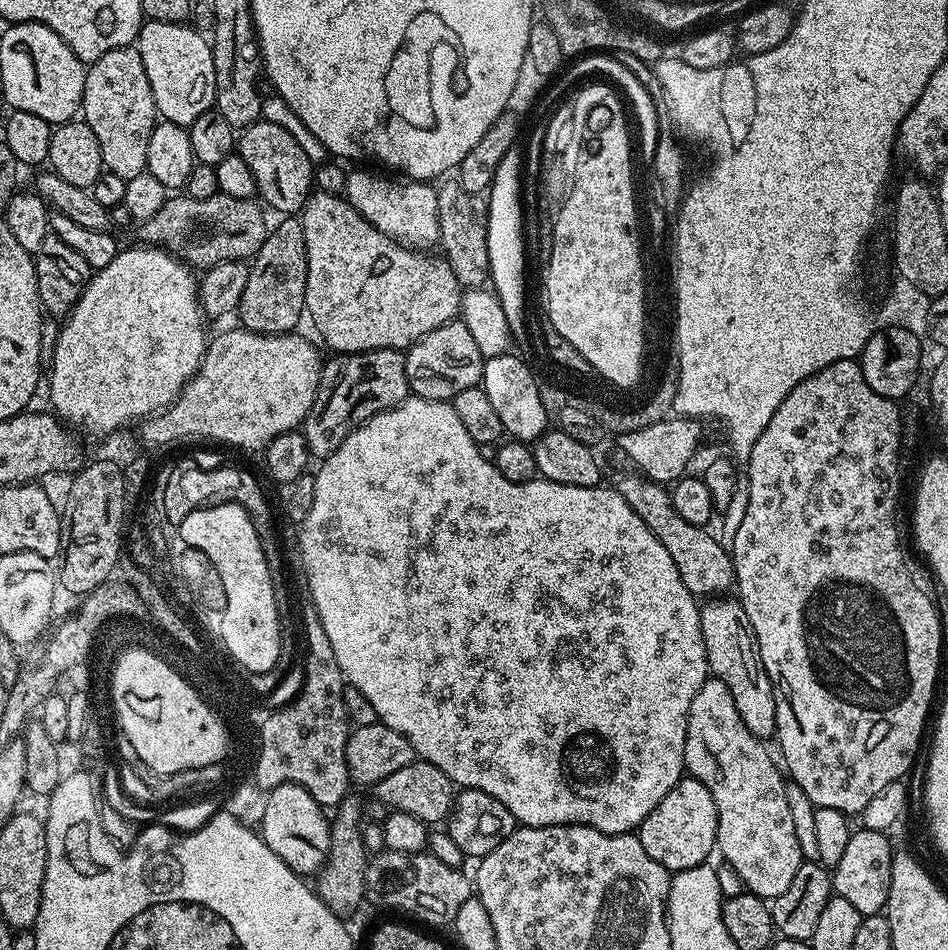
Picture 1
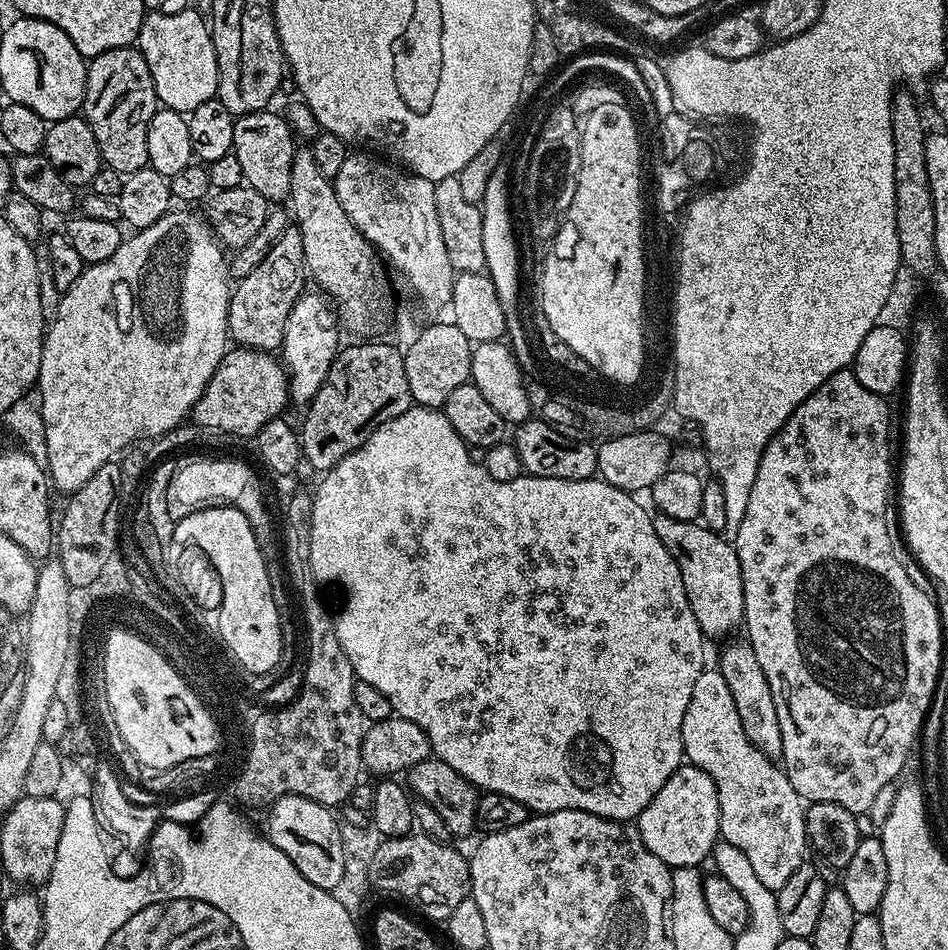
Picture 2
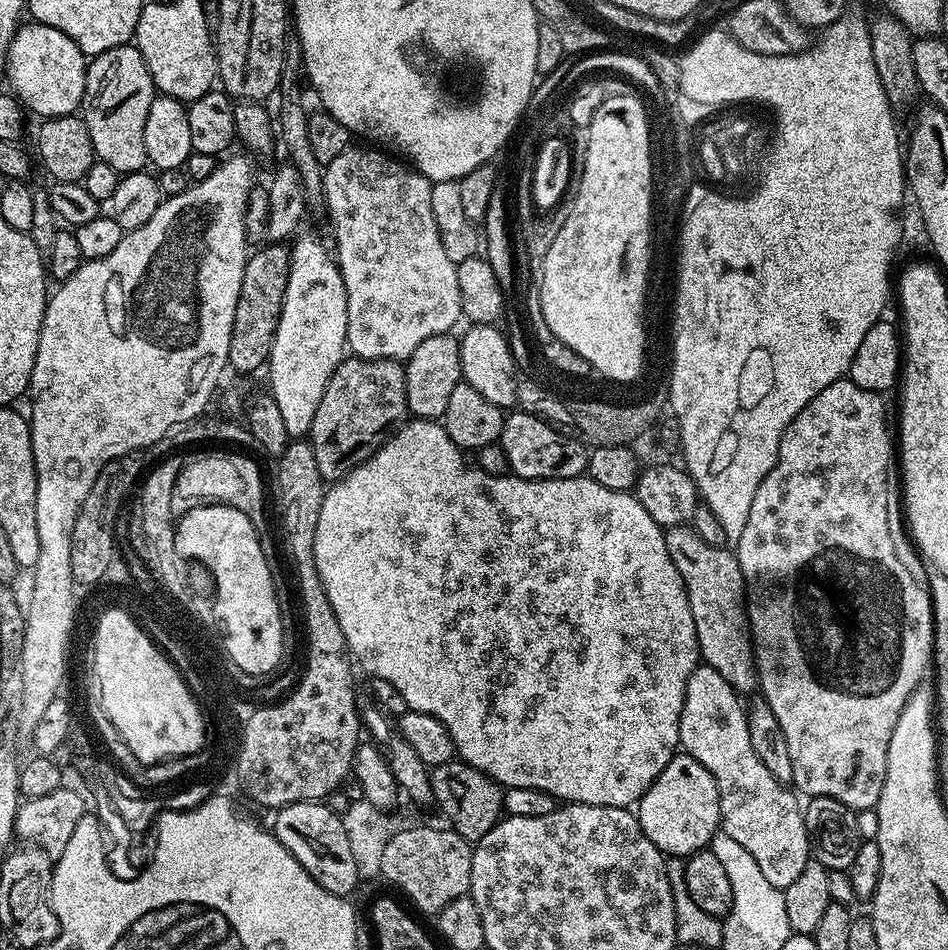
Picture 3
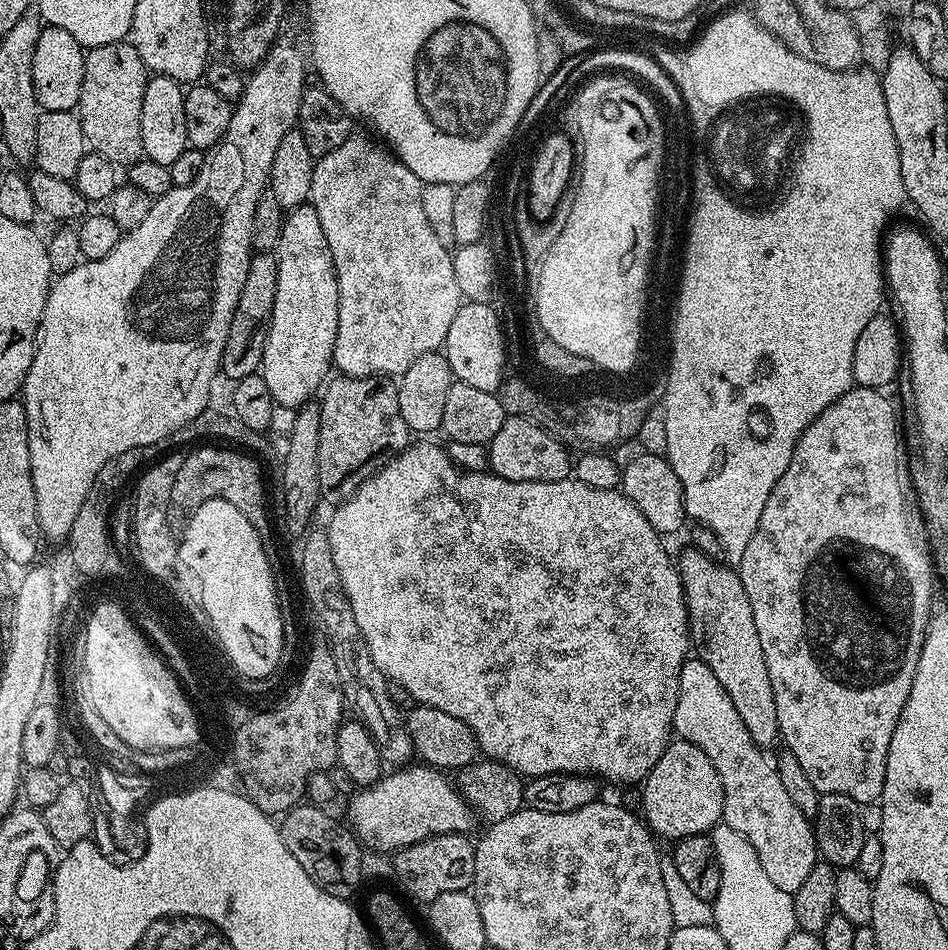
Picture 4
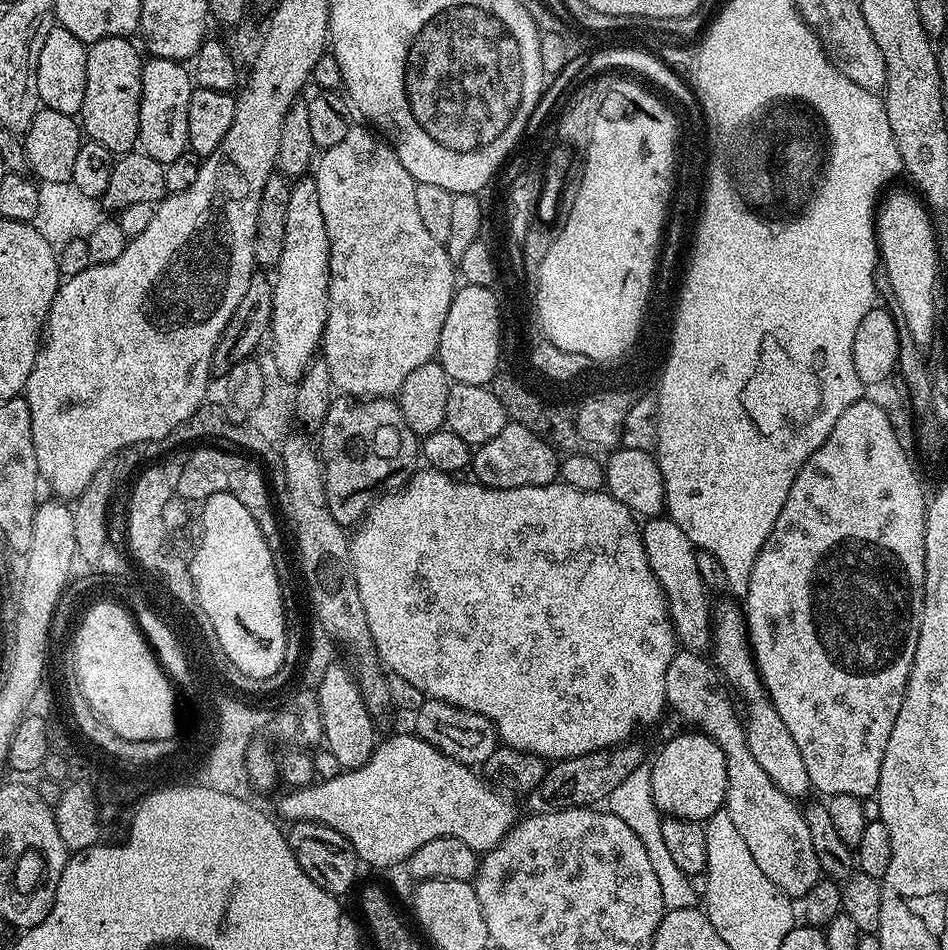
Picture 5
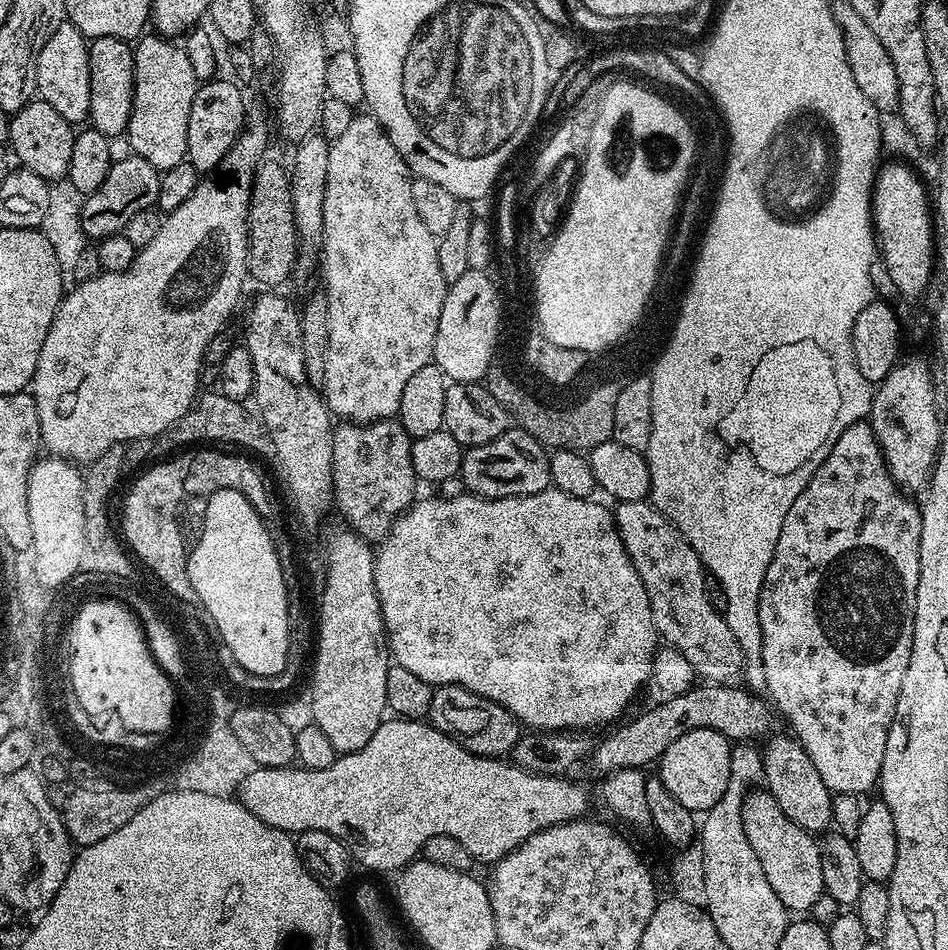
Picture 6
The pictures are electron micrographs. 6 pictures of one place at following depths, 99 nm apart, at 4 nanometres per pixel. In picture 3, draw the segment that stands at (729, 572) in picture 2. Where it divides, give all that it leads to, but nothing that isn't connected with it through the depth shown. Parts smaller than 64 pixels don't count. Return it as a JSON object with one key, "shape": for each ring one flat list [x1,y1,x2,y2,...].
{"shape":[[679,524,667,529,664,537,666,550,670,550,670,558,674,561,674,566,678,566,678,574,682,574,682,582,686,586,690,614,694,614,694,630,700,647,700,660,718,670,718,674,722,674,722,678,730,682,736,693,755,693,758,688,756,653,752,646,752,628,748,625,748,601,744,591,744,579,735,551,728,546,710,546,710,542,705,542,688,524]]}

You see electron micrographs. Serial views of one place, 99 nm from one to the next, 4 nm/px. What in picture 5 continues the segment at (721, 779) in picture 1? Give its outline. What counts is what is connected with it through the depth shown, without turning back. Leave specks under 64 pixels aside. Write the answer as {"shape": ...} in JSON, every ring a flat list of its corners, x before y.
{"shape":[[678,650,666,666,667,707,671,711,673,708,682,719,689,720,692,723,689,725,716,740,726,758,726,810,734,827,742,834,754,862,758,862,762,874,766,874,766,878,770,878,770,882,774,882,774,886,781,888,787,896,803,898,806,890,821,880,822,873,818,866,818,854,814,854,814,845,810,843,810,829,806,827,801,805,793,797,782,794,782,790,770,782,766,770,754,762,741,717,720,693,719,687,721,685,713,665,699,652]]}

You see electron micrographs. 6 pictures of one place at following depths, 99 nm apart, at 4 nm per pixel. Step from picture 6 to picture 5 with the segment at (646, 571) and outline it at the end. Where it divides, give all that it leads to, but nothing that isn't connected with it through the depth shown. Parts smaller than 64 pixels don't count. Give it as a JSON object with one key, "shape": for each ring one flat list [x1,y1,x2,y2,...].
{"shape":[[667,516,647,519,641,527,641,537,650,570,654,572,654,578,658,578,664,591,668,616,672,619,672,631,676,633,677,641,689,652,703,653,710,644,712,618,709,593,694,562,696,549,685,532]]}

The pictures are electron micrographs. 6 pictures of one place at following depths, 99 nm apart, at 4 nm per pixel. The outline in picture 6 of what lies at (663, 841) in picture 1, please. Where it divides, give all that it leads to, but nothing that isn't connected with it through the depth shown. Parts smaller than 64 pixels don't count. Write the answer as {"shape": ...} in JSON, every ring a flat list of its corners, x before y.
{"shape":[[690,730,690,734,682,734,682,738,670,742,661,754,658,775,662,786,666,786,666,790,670,790,686,810,694,814,709,812,714,802,726,794,726,786,730,782,731,753,732,744,718,730]]}

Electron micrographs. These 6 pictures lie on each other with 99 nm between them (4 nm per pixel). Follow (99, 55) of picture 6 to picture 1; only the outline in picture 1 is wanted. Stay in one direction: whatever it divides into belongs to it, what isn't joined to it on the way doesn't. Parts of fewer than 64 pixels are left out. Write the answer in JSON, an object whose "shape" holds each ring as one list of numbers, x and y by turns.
{"shape":[[139,47,115,48,87,65,82,118,94,130,94,138,98,138,107,171,126,181,146,171,146,150,150,150,150,134,156,129,158,113]]}

